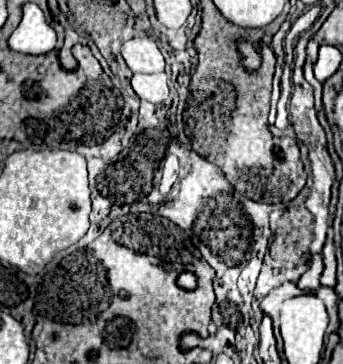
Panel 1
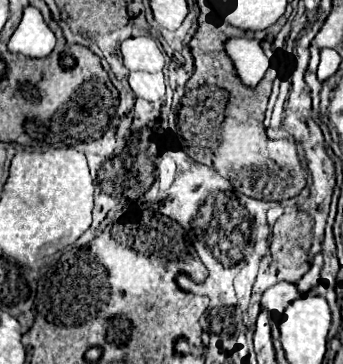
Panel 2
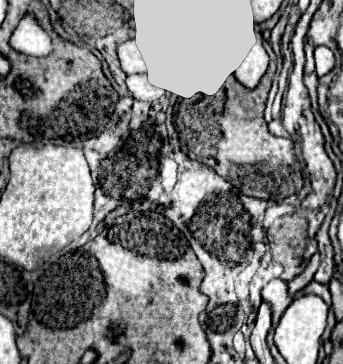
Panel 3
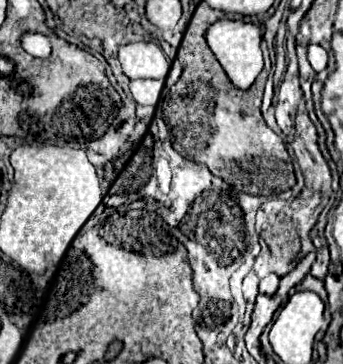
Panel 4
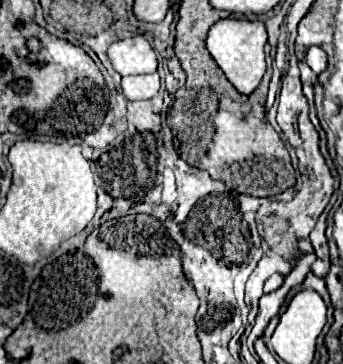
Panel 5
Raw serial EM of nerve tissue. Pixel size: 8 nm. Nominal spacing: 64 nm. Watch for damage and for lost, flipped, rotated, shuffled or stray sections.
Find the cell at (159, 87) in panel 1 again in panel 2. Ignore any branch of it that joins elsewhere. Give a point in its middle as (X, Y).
(148, 87)

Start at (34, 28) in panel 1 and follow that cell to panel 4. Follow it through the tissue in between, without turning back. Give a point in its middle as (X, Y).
(38, 46)

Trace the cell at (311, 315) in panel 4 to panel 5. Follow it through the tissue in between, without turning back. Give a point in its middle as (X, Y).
(294, 341)

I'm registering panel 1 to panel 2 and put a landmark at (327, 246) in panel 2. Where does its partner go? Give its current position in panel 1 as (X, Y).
(324, 245)

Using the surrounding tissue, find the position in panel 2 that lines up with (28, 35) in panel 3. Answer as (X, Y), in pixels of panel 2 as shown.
(29, 36)

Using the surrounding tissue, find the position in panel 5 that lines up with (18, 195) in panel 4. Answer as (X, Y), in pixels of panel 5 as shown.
(14, 192)

